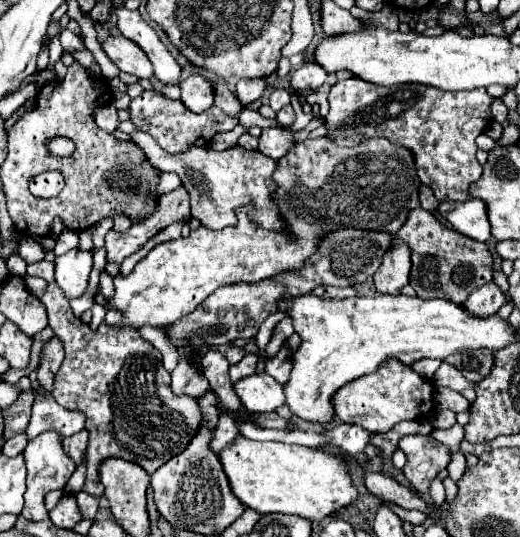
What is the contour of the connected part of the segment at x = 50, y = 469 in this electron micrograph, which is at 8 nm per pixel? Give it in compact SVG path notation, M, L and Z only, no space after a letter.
M54 431L40 433L32 441L28 441L28 447L24 449L24 461L28 467L28 489L24 495L26 503L22 509L22 517L26 517L28 521L44 521L44 519L48 519L48 511L44 507L44 495L52 489L64 489L64 485L68 483L76 465L70 461L70 457L66 457L66 453L62 449L62 435L54 433Z

